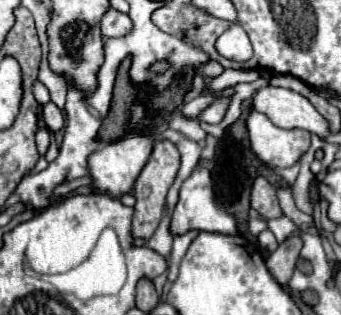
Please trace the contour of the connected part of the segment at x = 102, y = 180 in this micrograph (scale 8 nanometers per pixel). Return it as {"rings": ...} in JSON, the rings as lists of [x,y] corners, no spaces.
{"rings":[[[130,133],[124,139],[102,145],[102,149],[94,151],[88,159],[88,171],[90,171],[90,177],[92,177],[94,189],[98,193],[112,195],[112,197],[120,197],[120,195],[128,193],[132,189],[136,177],[140,175],[142,167],[146,165],[150,153],[152,153],[152,139],[146,137],[146,135]]]}

